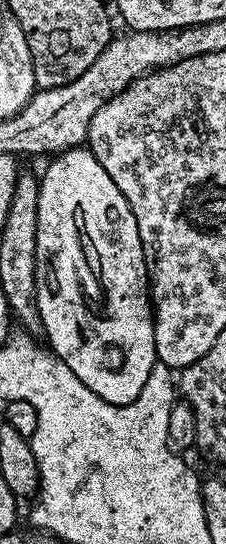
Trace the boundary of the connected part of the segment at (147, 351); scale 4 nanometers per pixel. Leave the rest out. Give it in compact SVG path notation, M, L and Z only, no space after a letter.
M78 147L75 149L66 149L64 153L56 154L53 161L45 169L45 174L40 174L37 187L37 230L35 231L35 259L37 260L37 287L35 290L35 300L43 337L49 340L48 348L52 350L55 356L87 386L99 399L103 399L112 405L126 405L131 403L143 391L143 383L151 375L153 366L158 364L157 352L155 351L155 327L153 326L153 302L151 300L151 290L149 288L149 272L147 263L143 255L143 243L139 239L139 227L135 223L135 215L119 187L115 187L115 179L103 171L99 159L88 147Z

